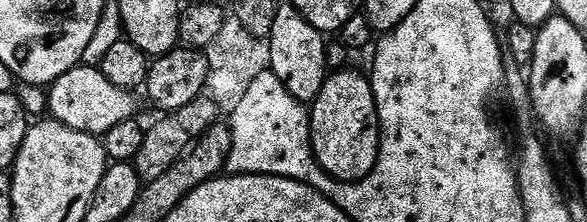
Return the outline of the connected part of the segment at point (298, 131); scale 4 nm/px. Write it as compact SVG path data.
M271 70L260 74L242 103L230 118L233 150L227 160L227 171L237 174L272 174L288 178L288 146L312 146L311 113Z

